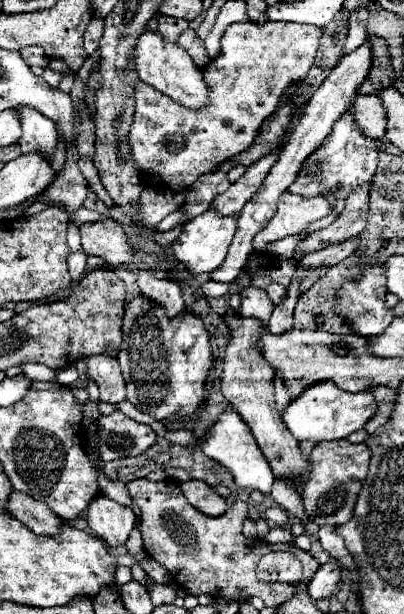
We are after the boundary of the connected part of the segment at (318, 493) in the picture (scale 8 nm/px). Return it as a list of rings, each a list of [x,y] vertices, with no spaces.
[[[333,440],[325,444],[315,444],[311,452],[313,472],[303,490],[303,504],[309,520],[315,524],[345,524],[351,518],[357,492],[361,490],[361,480],[367,476],[369,450],[365,444],[351,444],[349,440]]]

